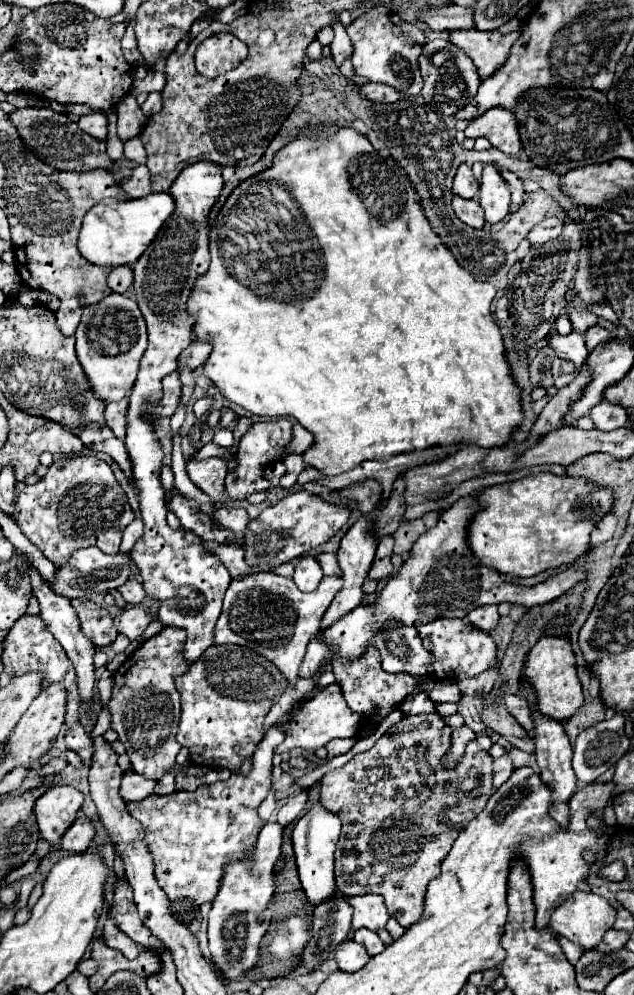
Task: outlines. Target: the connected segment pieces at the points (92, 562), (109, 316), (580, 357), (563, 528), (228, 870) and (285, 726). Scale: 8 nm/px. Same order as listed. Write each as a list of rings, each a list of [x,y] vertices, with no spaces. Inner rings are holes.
[[[90,546],[82,548],[72,554],[68,566],[56,570],[56,580],[50,584],[50,588],[56,594],[62,594],[66,598],[86,598],[96,592],[106,592],[110,588],[122,586],[130,578],[130,552],[116,552],[116,554],[104,554],[102,550]]]
[[[110,294],[104,300],[86,306],[74,338],[78,360],[94,396],[98,396],[98,400],[104,404],[120,402],[126,398],[132,392],[138,362],[146,350],[146,324],[134,298],[124,294]]]
[[[572,332],[568,336],[554,334],[550,340],[550,346],[556,350],[556,354],[560,358],[574,362],[576,368],[580,368],[588,358],[588,348],[584,344],[584,336],[578,332]]]
[[[538,472],[514,482],[494,484],[478,492],[478,510],[468,524],[468,548],[484,564],[508,576],[534,576],[560,564],[572,564],[590,546],[590,532],[598,520],[610,510],[612,492],[608,488],[592,488],[582,478],[556,476]]]
[[[268,822],[260,830],[250,854],[246,854],[242,860],[230,860],[230,864],[224,868],[218,894],[208,914],[208,942],[214,962],[230,978],[242,976],[258,960],[258,944],[268,930],[260,916],[274,896],[274,862],[280,856],[280,846],[282,826]]]
[[[330,684],[318,690],[310,700],[300,702],[300,706],[288,714],[286,722],[278,726],[284,730],[284,742],[278,744],[278,748],[274,750],[276,754],[288,754],[294,750],[304,750],[308,754],[314,754],[316,748],[326,746],[334,738],[356,736],[358,726],[360,726],[360,716],[348,708],[338,684]]]

